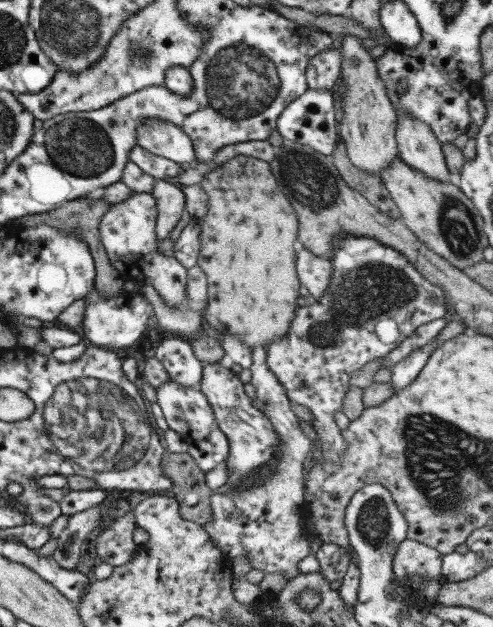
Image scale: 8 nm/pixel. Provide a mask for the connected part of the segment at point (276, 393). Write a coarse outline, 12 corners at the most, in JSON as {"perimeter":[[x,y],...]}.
{"perimeter":[[251,350],[255,406],[283,456],[263,484],[209,498],[199,524],[229,560],[301,574],[301,464],[313,448],[285,388]]}

